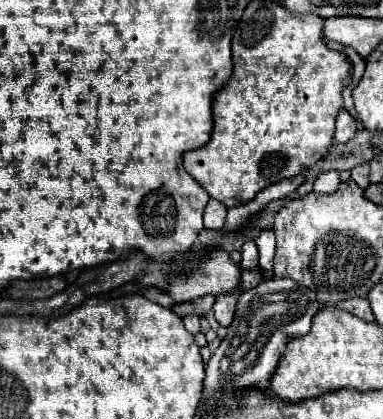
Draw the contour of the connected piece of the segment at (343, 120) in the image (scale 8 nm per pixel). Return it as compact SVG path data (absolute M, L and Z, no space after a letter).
M341 110L337 116L337 130L335 130L335 140L337 142L349 142L357 132L357 122L347 110Z

